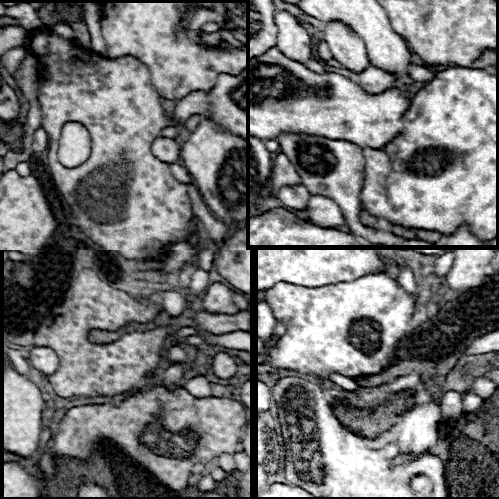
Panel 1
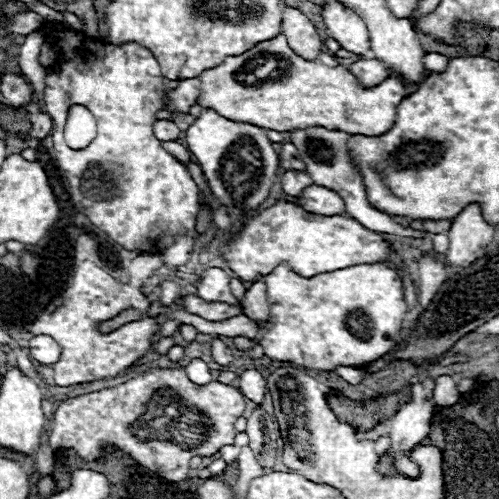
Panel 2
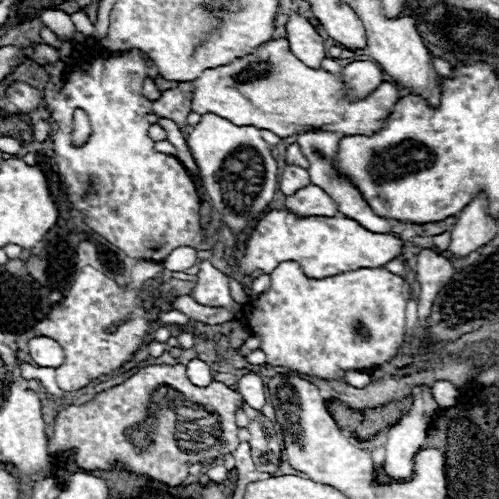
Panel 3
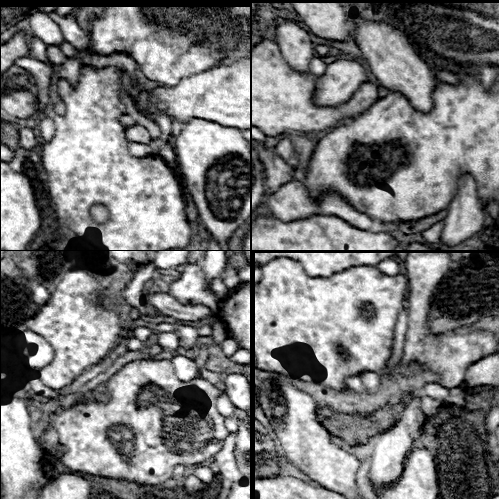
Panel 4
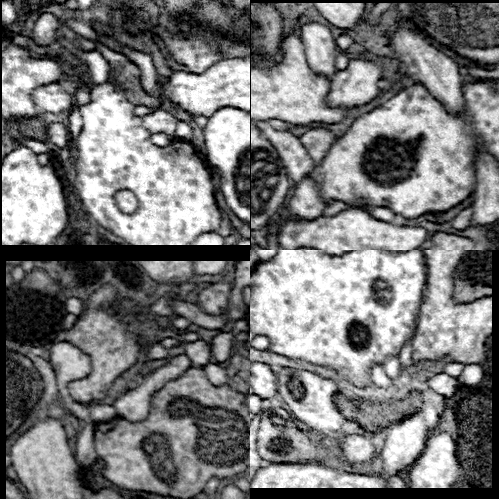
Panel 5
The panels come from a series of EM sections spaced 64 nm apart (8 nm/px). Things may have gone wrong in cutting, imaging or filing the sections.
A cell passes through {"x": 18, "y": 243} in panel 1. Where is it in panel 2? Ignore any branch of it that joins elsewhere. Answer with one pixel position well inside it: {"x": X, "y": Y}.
{"x": 20, "y": 205}

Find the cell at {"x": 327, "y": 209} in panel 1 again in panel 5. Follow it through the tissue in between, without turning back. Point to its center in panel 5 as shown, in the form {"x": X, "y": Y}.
{"x": 306, "y": 203}

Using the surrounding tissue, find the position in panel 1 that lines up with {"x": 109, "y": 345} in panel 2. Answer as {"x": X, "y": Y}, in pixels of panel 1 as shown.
{"x": 110, "y": 359}

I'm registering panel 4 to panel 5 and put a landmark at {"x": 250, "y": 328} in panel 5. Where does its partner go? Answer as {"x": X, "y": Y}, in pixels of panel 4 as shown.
{"x": 230, "y": 345}

